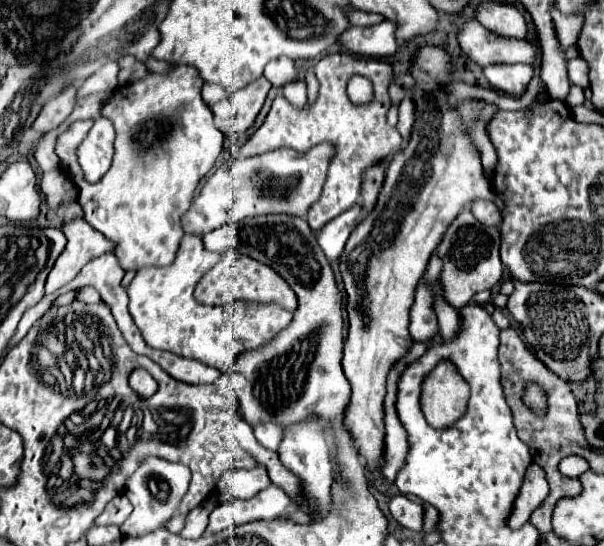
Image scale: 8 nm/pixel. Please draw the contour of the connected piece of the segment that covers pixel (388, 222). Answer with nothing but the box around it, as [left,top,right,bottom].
[339,46,505,472]

